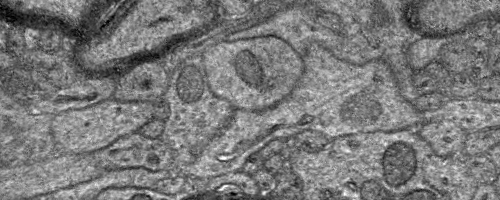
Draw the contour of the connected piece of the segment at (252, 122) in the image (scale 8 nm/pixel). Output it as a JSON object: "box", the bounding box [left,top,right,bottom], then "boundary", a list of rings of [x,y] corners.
{"box":[176,43,424,179],"boundary":[[[311,43],[303,62],[303,74],[286,98],[260,111],[235,109],[229,123],[209,141],[197,159],[176,171],[185,177],[201,179],[241,171],[247,158],[270,141],[295,137],[305,130],[317,131],[333,140],[356,133],[416,129],[424,123],[422,112],[401,96],[385,61],[354,65],[337,58],[321,44]]]}

